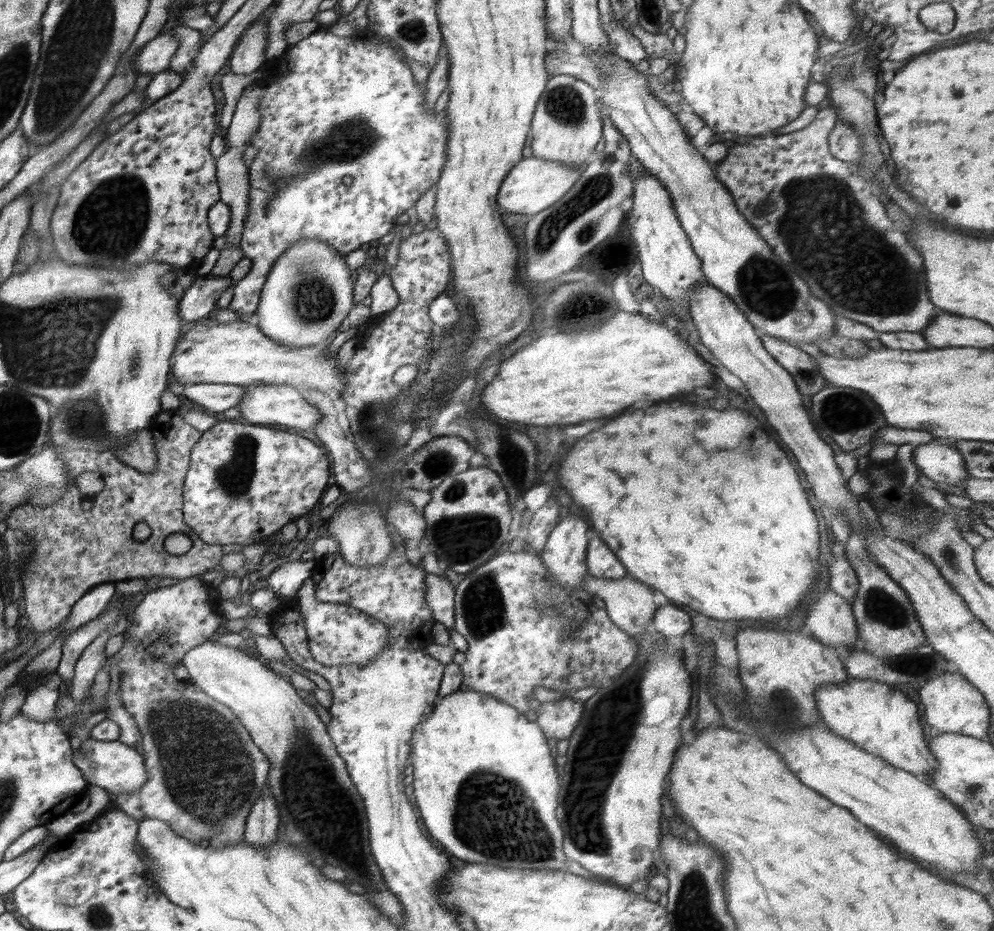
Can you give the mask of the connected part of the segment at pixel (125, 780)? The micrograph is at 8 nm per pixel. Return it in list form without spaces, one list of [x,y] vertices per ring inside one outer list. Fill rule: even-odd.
[[[92,738],[82,740],[80,747],[73,752],[72,760],[85,774],[90,784],[100,786],[115,795],[132,793],[146,784],[146,779],[149,778],[145,768],[145,757],[119,740],[99,741]]]

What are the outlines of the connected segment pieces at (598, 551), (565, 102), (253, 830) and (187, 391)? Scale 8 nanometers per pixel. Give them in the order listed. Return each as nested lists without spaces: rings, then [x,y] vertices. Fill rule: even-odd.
[[[594,533],[588,542],[586,566],[588,573],[596,578],[622,579],[629,576],[626,567],[610,551],[610,547]]]
[[[550,76],[540,95],[531,122],[532,152],[534,157],[560,161],[570,167],[585,167],[595,146],[603,136],[598,94],[594,87],[574,76]]]
[[[262,790],[246,817],[244,839],[256,847],[268,847],[270,843],[278,840],[280,818],[276,810],[276,800],[268,796],[272,796],[272,792]]]
[[[196,383],[186,385],[182,394],[197,405],[217,414],[234,408],[246,396],[248,387],[235,384]]]

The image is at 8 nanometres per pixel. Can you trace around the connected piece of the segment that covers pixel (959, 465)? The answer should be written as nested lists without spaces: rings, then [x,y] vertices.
[[[934,440],[927,444],[916,446],[912,457],[914,464],[919,468],[920,473],[925,477],[926,481],[931,479],[936,483],[958,485],[964,480],[967,480],[969,478],[968,476],[970,476],[962,454],[953,447],[936,444]]]

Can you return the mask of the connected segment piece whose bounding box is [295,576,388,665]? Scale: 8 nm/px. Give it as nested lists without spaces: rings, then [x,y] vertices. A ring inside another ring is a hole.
[[[316,576],[306,578],[297,590],[300,615],[304,615],[308,647],[314,660],[324,665],[366,665],[378,657],[388,643],[386,626],[373,616],[346,603],[320,602],[314,597]]]

